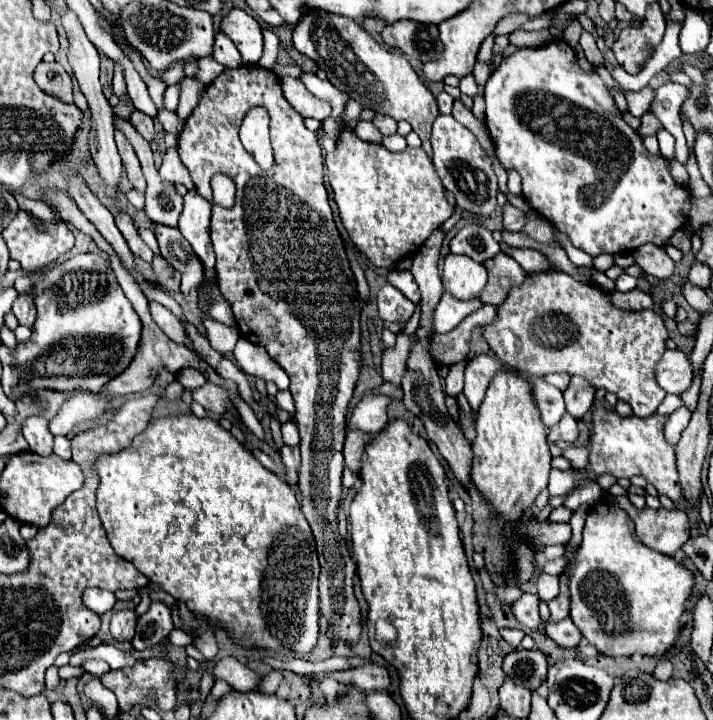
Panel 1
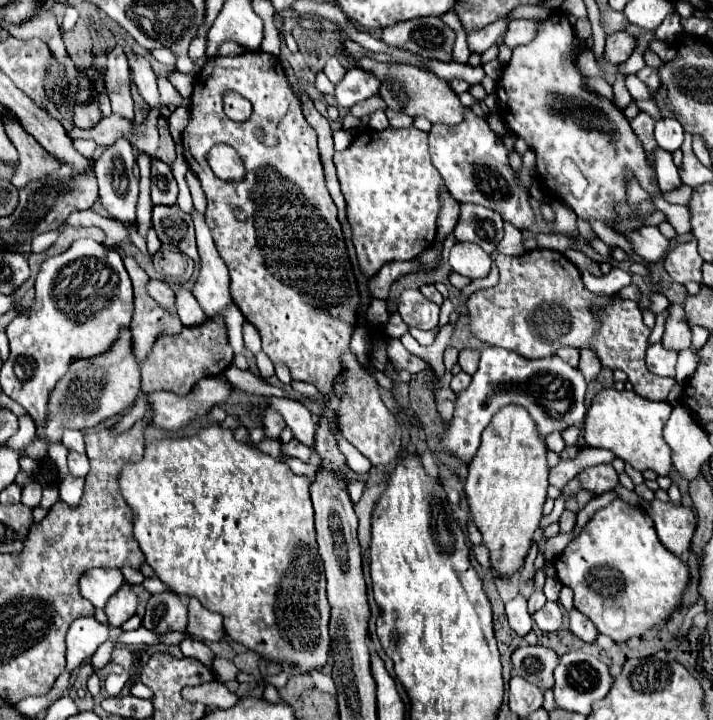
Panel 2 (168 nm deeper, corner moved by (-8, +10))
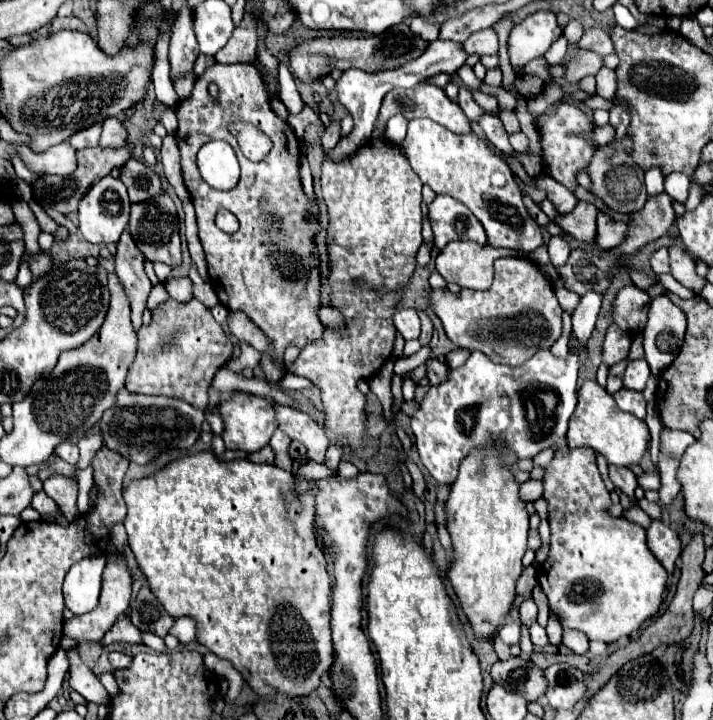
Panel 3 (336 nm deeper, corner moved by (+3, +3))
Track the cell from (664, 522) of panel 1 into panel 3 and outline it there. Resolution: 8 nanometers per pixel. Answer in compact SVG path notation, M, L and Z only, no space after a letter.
M652 520L650 528L646 530L648 536L648 548L656 556L656 560L672 574L676 560L682 552L682 542L676 530L672 530L662 520Z

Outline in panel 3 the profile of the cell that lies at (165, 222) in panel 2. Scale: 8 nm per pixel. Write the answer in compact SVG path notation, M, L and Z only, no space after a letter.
M162 194L156 200L150 200L148 204L132 204L132 212L130 212L130 234L134 238L134 242L138 244L138 248L142 250L142 254L152 260L152 262L164 262L172 268L182 264L182 244L180 244L180 228L178 228L178 216L176 216L176 208L174 202L170 200L170 196Z

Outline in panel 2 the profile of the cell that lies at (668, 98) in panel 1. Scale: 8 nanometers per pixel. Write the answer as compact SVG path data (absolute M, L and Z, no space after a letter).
M627 75L625 77L625 87L631 93L633 99L651 99L653 95L649 93L649 89L635 77L635 75Z

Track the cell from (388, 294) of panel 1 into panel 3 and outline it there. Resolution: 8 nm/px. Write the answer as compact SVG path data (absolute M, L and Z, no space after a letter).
M398 308L394 312L394 326L404 336L404 340L420 336L420 318L414 308Z

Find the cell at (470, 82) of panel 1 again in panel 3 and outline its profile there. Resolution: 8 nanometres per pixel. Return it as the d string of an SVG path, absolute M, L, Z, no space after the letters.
M482 114L480 120L478 120L478 124L480 124L480 128L486 132L488 140L490 140L496 148L500 148L500 150L502 150L504 154L508 154L508 156L514 156L514 150L512 150L512 146L510 146L510 142L508 142L508 132L504 130L504 126L502 126L502 122L500 122L498 116Z

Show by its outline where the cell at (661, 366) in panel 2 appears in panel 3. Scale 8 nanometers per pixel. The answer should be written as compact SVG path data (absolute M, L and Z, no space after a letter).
M640 358L640 360L632 360L632 362L628 364L622 382L624 382L626 388L644 390L644 386L646 386L646 382L648 382L650 376L652 376L652 372L650 372L648 362L646 362L644 358Z

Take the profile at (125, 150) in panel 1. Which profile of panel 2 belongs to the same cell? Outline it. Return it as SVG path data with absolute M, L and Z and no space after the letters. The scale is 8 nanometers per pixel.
M115 45L107 55L107 95L115 113L133 119L133 99L129 89L129 65L121 45Z

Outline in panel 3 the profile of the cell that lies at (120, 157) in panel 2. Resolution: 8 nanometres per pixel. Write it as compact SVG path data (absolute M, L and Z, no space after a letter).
M102 178L98 184L94 184L84 200L80 200L78 216L80 216L80 232L82 236L92 242L92 244L108 244L108 242L118 242L120 234L128 226L128 216L130 216L130 198L126 192L126 186L116 180L116 178Z

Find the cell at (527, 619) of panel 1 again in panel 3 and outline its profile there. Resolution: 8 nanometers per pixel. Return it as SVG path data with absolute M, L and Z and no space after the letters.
M524 600L522 602L522 606L520 606L520 618L522 618L522 622L526 626L532 626L536 622L536 612L538 612L538 608L536 608L534 600Z

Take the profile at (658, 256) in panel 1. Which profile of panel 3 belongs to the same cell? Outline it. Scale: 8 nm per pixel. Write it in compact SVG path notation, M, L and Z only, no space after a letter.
M598 212L598 232L596 232L596 242L602 250L614 250L626 240L626 224L612 220L608 214Z

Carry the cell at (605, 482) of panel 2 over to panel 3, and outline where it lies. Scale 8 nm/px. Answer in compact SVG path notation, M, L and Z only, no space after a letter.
M556 448L554 460L548 464L548 472L544 476L544 498L548 500L548 522L552 538L550 554L538 570L538 584L550 600L550 610L560 616L564 628L580 630L590 640L612 644L620 636L630 636L638 632L644 620L658 614L666 592L668 572L664 572L660 562L648 550L644 538L646 532L642 526L606 514L610 506L610 492L606 490L598 472L596 452L592 452L592 448Z

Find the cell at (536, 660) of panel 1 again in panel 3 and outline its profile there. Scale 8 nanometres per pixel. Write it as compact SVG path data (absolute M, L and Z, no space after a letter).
M508 658L492 666L492 678L496 684L524 696L528 702L538 700L546 692L544 672L526 658Z

